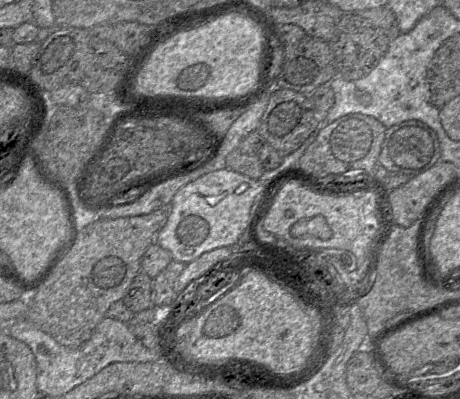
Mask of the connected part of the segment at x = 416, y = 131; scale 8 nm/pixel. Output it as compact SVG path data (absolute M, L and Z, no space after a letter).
M409 120L386 129L378 163L389 173L400 173L408 177L425 172L441 160L441 148L435 131L427 124Z

